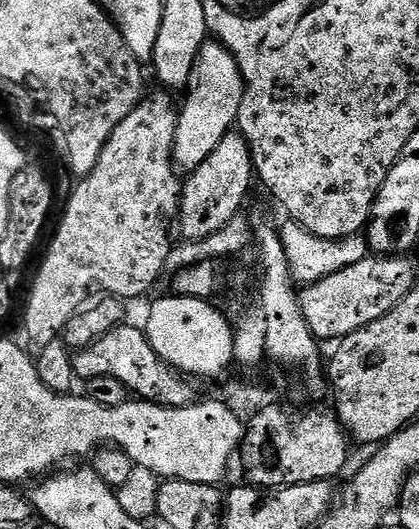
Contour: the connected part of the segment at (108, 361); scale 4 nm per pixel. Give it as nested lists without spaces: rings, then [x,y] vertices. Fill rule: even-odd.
[[[120,324],[101,340],[80,349],[74,355],[73,369],[77,380],[87,382],[91,378],[115,378],[123,382],[123,386],[128,388],[134,397],[159,403],[165,408],[185,408],[194,403],[193,388],[189,385],[192,383],[161,360],[159,354],[155,354],[151,342],[145,337],[144,331],[140,327],[132,328],[131,324]]]

